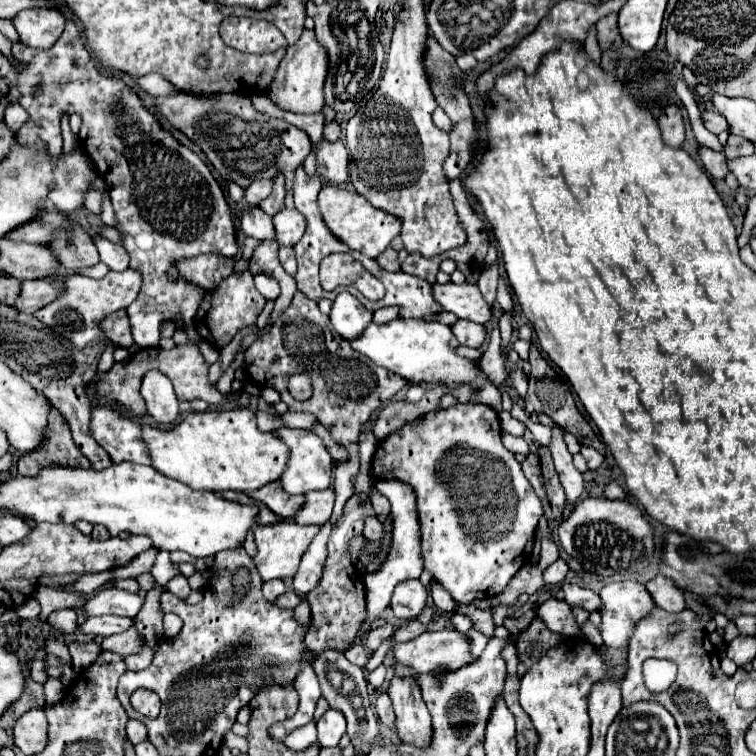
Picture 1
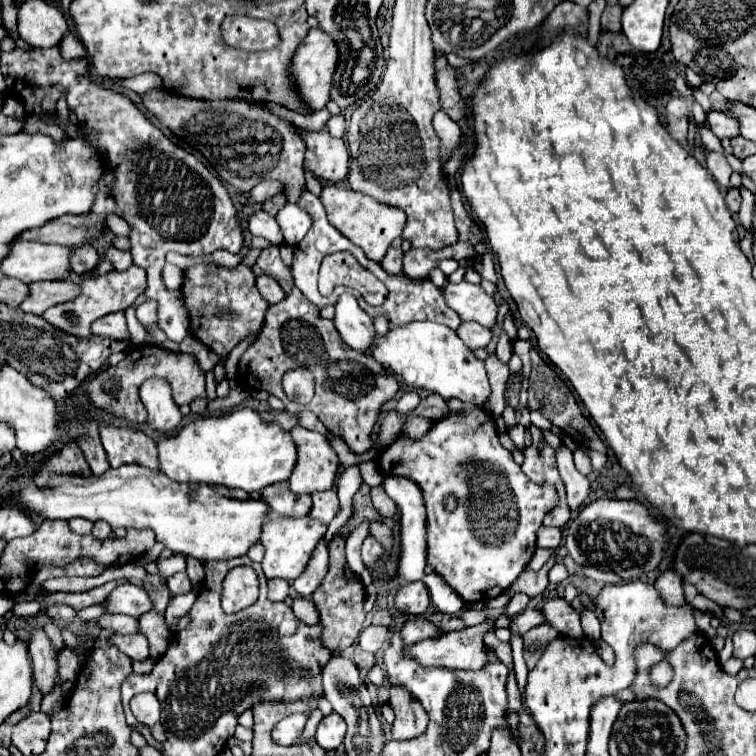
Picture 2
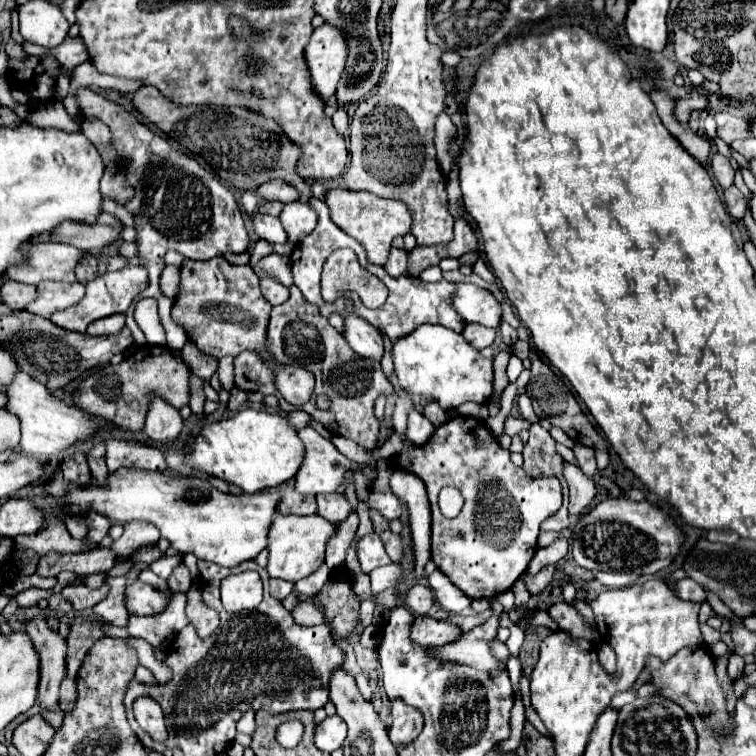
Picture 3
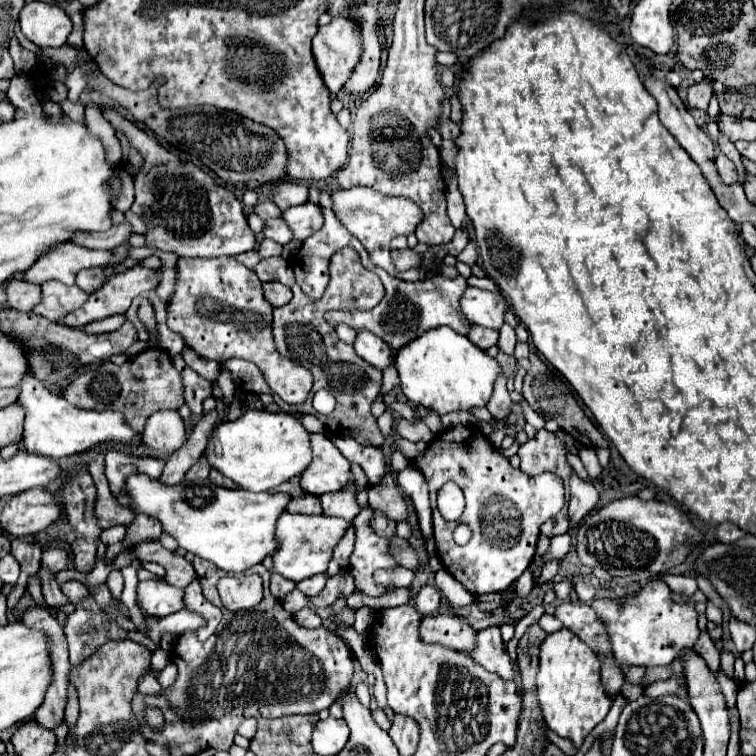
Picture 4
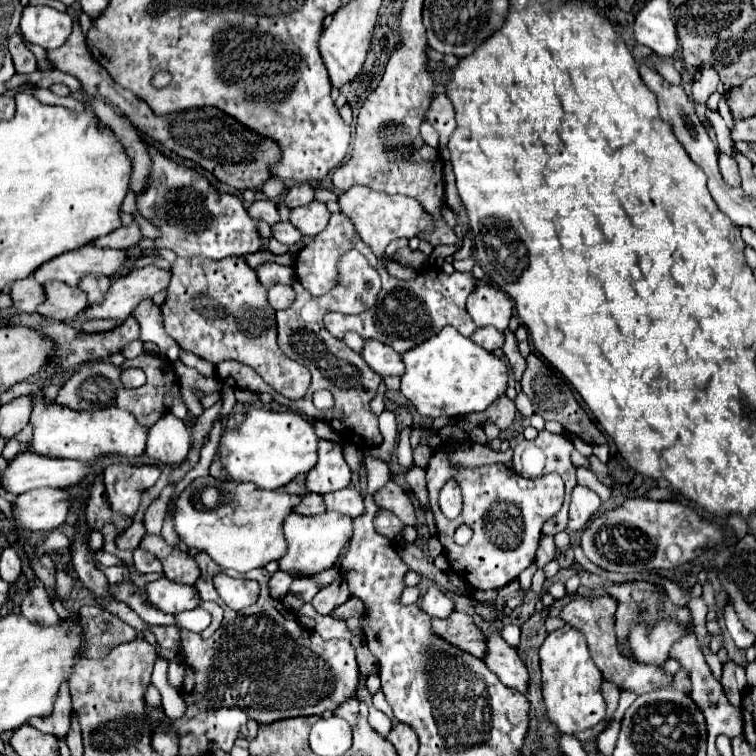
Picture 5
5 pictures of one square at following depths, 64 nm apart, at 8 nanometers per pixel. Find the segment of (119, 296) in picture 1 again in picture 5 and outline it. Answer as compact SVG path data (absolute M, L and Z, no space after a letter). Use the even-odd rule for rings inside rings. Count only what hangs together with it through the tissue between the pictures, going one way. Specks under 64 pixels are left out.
M144 266L134 268L126 276L114 278L112 286L102 304L94 304L86 308L78 318L80 320L94 320L94 318L114 318L126 320L134 308L154 294L162 292L170 284L170 270L158 266Z

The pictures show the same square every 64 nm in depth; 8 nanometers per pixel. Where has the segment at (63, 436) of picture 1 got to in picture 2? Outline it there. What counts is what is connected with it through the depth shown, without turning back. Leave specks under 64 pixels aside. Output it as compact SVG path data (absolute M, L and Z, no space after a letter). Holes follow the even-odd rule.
M66 444L62 450L58 450L54 456L48 458L48 462L32 476L38 488L46 488L48 480L58 474L76 474L76 476L90 476L90 466L86 464L80 448L76 444Z

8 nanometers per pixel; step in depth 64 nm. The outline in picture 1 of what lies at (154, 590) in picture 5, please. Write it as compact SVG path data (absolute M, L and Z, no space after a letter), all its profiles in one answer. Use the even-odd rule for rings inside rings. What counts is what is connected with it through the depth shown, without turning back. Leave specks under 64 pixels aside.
M116 586L110 590L100 592L92 600L86 602L84 612L88 616L100 616L100 614L118 614L134 618L144 604L144 598L130 590L118 590Z

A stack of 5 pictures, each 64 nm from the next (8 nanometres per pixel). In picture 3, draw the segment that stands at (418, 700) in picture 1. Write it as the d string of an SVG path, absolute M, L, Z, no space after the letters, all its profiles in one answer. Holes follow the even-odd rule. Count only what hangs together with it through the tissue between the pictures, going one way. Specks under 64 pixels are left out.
M402 700L392 702L392 720L394 722L388 728L388 734L390 734L390 740L394 746L412 744L424 728L420 712L416 712L408 704L404 704Z

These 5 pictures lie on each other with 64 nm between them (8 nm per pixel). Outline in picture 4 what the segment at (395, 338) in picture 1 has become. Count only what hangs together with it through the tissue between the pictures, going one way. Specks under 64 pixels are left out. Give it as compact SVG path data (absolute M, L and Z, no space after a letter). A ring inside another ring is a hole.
M448 326L428 330L424 336L398 350L396 370L400 374L404 396L426 410L438 412L440 416L486 406L492 396L494 382L498 374L502 374L496 358L490 358L482 348L474 346L466 336Z

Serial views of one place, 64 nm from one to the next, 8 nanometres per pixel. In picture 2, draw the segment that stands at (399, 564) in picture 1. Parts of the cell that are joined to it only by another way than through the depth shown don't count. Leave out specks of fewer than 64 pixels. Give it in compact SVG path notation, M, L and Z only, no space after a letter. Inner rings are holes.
M386 476L384 478L384 488L386 494L396 502L398 512L402 516L402 556L400 556L400 566L398 566L398 574L392 580L392 584L406 584L406 582L414 582L414 580L422 580L424 578L424 566L426 566L426 506L424 506L424 496L422 490L414 484L414 480L410 478L402 478L402 476Z

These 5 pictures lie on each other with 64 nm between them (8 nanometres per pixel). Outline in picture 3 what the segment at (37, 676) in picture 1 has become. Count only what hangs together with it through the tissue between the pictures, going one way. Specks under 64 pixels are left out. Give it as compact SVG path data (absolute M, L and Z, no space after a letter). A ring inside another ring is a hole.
M36 614L26 622L26 632L40 654L40 710L56 710L60 704L60 682L66 676L66 638L52 630L48 618L42 614Z

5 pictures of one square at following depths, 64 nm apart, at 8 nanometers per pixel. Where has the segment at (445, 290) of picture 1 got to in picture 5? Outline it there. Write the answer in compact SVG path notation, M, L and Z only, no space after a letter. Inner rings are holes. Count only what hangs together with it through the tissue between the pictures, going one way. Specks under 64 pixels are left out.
M484 280L468 296L466 308L472 320L476 322L476 326L480 328L494 326L496 330L506 330L514 314L514 302L506 296L506 292Z

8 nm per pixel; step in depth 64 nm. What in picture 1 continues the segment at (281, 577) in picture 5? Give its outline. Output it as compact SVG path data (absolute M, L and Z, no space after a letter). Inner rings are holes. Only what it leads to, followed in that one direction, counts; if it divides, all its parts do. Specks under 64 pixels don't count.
M270 580L270 582L264 582L264 588L262 590L264 590L266 600L274 602L276 598L280 598L286 592L286 586L284 586L282 580Z

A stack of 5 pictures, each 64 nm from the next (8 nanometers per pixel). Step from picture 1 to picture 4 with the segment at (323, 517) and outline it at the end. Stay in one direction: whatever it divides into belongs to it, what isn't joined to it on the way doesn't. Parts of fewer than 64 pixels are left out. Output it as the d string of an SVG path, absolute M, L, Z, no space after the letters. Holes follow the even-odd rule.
M350 488L320 496L320 502L326 516L338 516L344 520L352 520L362 510L356 502L356 490Z

